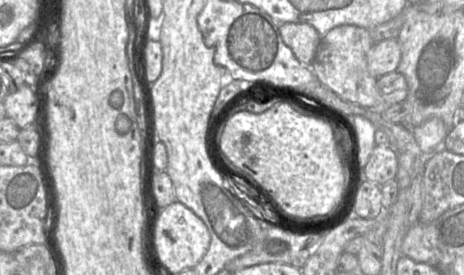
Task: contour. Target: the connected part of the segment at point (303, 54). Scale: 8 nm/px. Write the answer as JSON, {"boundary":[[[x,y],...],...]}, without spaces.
{"boundary":[[[282,23],[279,31],[284,43],[292,50],[299,62],[311,67],[321,36],[307,23]]]}

